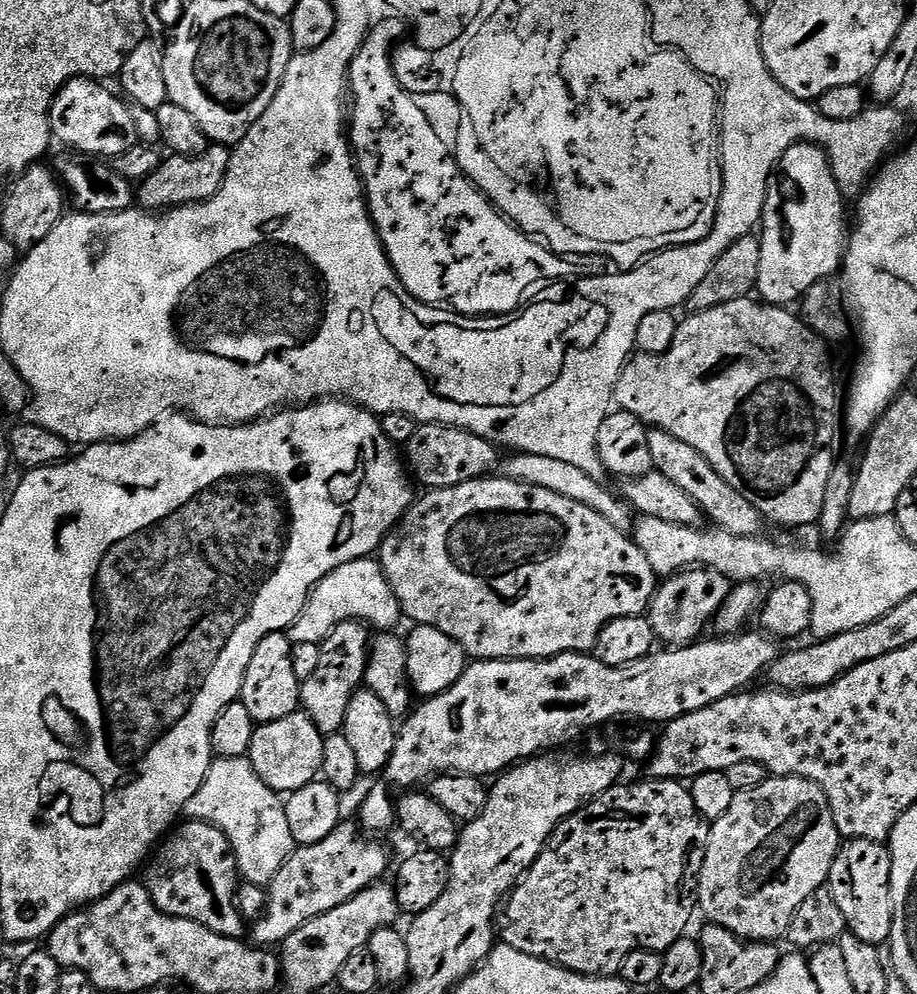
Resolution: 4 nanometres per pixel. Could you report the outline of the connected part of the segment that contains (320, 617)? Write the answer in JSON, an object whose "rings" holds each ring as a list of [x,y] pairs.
{"rings":[[[364,557],[356,559],[354,562],[344,563],[337,570],[332,571],[330,575],[327,575],[322,582],[316,584],[305,601],[299,617],[286,630],[286,635],[293,644],[319,644],[328,636],[334,626],[346,620],[358,620],[377,631],[391,631],[395,629],[394,626],[399,620],[402,620],[400,603],[393,594],[379,561],[373,557]]]}

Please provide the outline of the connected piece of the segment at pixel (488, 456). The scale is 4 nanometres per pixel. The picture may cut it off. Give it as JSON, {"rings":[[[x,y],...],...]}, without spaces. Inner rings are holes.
{"rings":[[[420,424],[402,448],[407,471],[417,485],[425,484],[423,487],[428,490],[453,488],[487,477],[491,473],[488,471],[491,468],[493,471],[497,465],[496,452],[498,453],[497,445],[491,444],[486,438],[461,428],[452,428],[448,424]]]}

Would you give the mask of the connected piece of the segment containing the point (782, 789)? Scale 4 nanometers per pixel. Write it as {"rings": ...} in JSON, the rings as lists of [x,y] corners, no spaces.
{"rings":[[[772,776],[754,790],[735,793],[730,802],[730,810],[726,810],[722,818],[711,821],[709,828],[712,829],[708,832],[708,845],[704,848],[704,861],[700,864],[700,908],[704,911],[703,919],[725,928],[741,940],[779,941],[779,936],[781,939],[792,925],[796,908],[802,906],[802,902],[806,902],[806,898],[810,898],[818,889],[827,885],[830,866],[842,847],[842,837],[834,826],[834,814],[830,810],[826,794],[817,784],[801,776]]]}

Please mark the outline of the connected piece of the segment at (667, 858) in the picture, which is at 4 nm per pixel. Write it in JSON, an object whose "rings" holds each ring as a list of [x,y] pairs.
{"rings":[[[645,778],[637,784],[627,784],[627,782],[617,784],[609,792],[602,793],[596,800],[579,808],[573,816],[567,816],[552,831],[544,849],[503,901],[502,915],[498,920],[499,939],[505,944],[514,946],[514,950],[522,950],[522,954],[542,958],[571,972],[581,972],[583,976],[619,973],[621,962],[639,948],[663,954],[685,935],[684,927],[688,924],[688,916],[680,905],[680,883],[684,880],[684,859],[688,856],[688,847],[695,842],[696,835],[700,832],[700,824],[702,825],[702,817],[694,806],[692,793],[681,781]]]}

